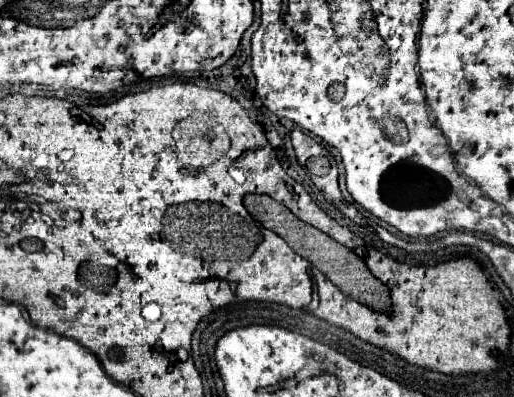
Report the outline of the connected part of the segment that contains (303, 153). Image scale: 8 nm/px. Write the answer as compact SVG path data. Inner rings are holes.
M295 128L291 132L291 142L293 142L295 154L297 154L297 160L301 162L301 166L305 166L305 160L311 156L331 156L323 144L319 144L311 134L303 132L301 128Z

